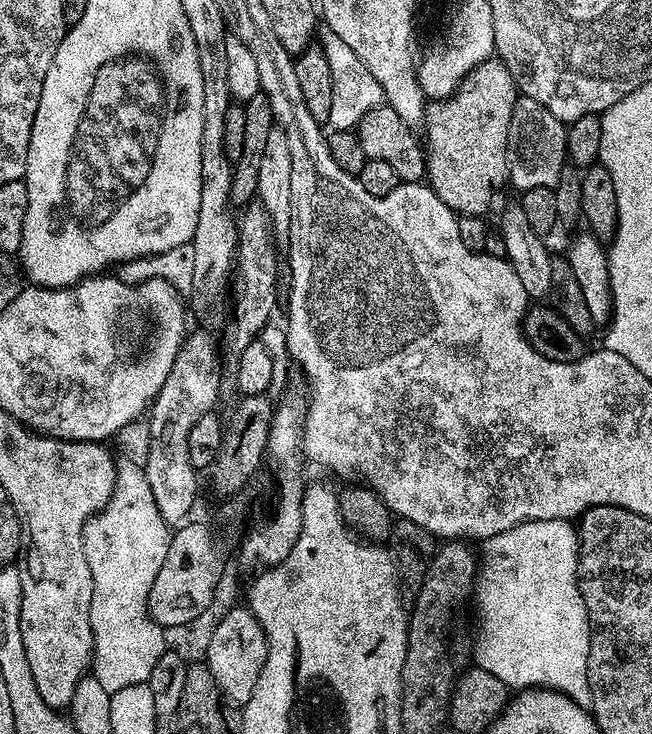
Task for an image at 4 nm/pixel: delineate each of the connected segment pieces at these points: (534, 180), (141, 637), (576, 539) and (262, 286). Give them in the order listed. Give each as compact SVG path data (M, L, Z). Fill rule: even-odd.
M529 96L517 99L508 127L508 180L516 190L525 192L535 188L555 188L568 160L565 129L564 121L554 118L542 102L534 102L534 98Z
M121 459L117 463L115 490L112 491L112 495L118 496L120 490L122 490L122 508L114 508L114 510L122 510L122 520L110 520L110 510L114 506L113 500L110 500L101 512L88 519L84 527L86 562L90 562L90 574L94 578L94 598L90 598L90 626L92 627L92 662L90 672L91 675L98 678L98 682L102 685L102 690L111 693L123 690L126 686L147 684L150 678L150 670L154 670L154 662L158 662L158 658L162 658L162 654L166 651L166 644L164 644L164 636L166 636L165 629L161 628L158 622L154 622L154 618L148 612L148 599L150 598L150 586L154 586L154 578L158 578L158 570L162 570L162 562L166 562L166 550L168 549L170 539L170 526L158 512L157 503L154 502L154 496L150 491L149 480L146 478L141 465L125 459Z
M527 520L502 534L494 534L483 541L478 577L474 584L474 612L480 615L480 629L474 632L474 664L475 667L494 674L512 690L527 690L529 688L550 688L564 693L574 703L587 705L592 699L588 685L588 655L590 654L590 626L586 614L586 602L580 593L580 578L576 575L576 567L580 561L580 537L578 528L570 520Z
M253 202L239 213L236 226L236 258L234 261L234 288L236 305L232 308L232 325L228 328L229 361L235 362L250 346L250 342L261 335L264 323L272 316L276 306L276 279L282 272L282 260L276 257L277 241L272 234L272 223L263 204Z

